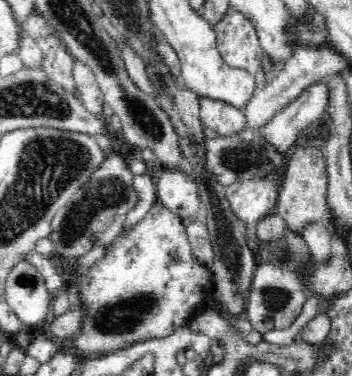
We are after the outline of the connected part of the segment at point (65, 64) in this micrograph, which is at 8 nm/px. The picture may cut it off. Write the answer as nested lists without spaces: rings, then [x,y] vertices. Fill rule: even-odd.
[[[52,32],[36,38],[35,44],[41,49],[42,70],[48,76],[48,80],[75,95],[76,83],[72,76],[75,58],[61,42],[60,37]]]

